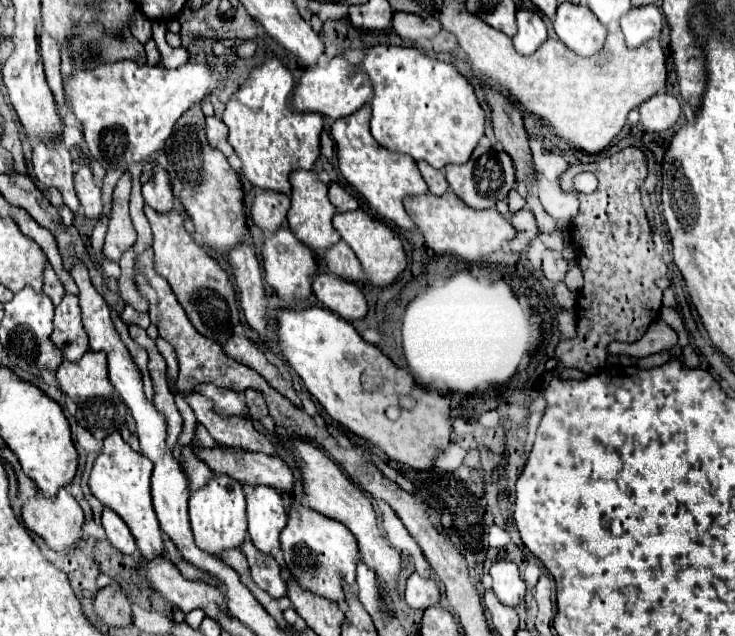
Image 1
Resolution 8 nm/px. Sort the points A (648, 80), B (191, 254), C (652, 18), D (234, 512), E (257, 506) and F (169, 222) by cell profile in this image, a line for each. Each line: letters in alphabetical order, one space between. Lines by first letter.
A
B F
C
D
E

